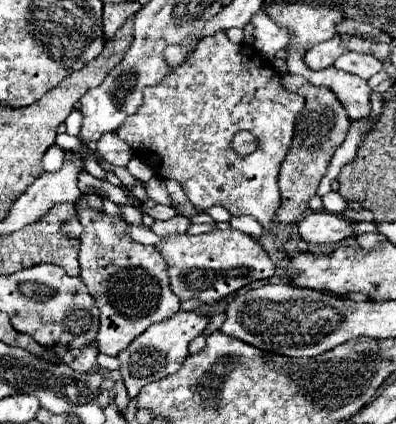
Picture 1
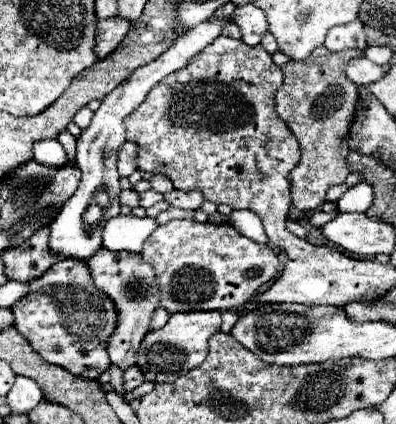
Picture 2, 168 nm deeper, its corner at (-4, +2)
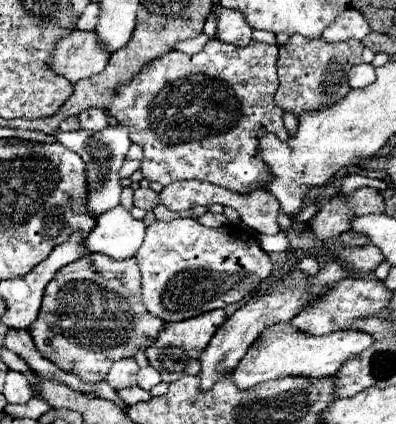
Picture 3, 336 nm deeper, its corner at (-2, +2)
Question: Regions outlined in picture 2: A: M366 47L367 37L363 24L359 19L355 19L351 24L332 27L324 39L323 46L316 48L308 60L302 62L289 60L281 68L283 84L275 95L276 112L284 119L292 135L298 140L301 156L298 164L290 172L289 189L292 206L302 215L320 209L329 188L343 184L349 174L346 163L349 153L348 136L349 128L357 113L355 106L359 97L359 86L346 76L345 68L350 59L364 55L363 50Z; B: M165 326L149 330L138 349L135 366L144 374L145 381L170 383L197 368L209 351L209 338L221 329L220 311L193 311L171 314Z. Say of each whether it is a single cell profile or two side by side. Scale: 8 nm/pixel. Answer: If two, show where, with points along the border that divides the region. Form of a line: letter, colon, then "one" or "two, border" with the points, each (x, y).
A: two, border (322, 46), (330, 51), (341, 51), (351, 48), (359, 48), (362, 51)
B: one

